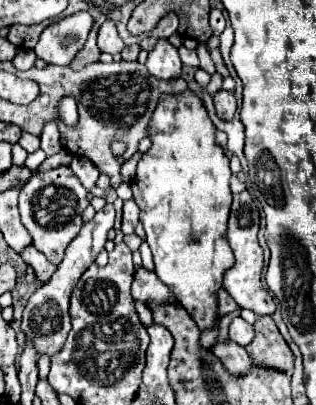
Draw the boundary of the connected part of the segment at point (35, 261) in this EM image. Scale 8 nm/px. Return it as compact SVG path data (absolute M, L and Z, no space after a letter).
M34 246L26 248L20 256L22 256L22 260L34 270L36 278L38 278L42 284L46 284L46 280L50 280L50 276L52 276L54 270L56 270L56 266L52 266Z

